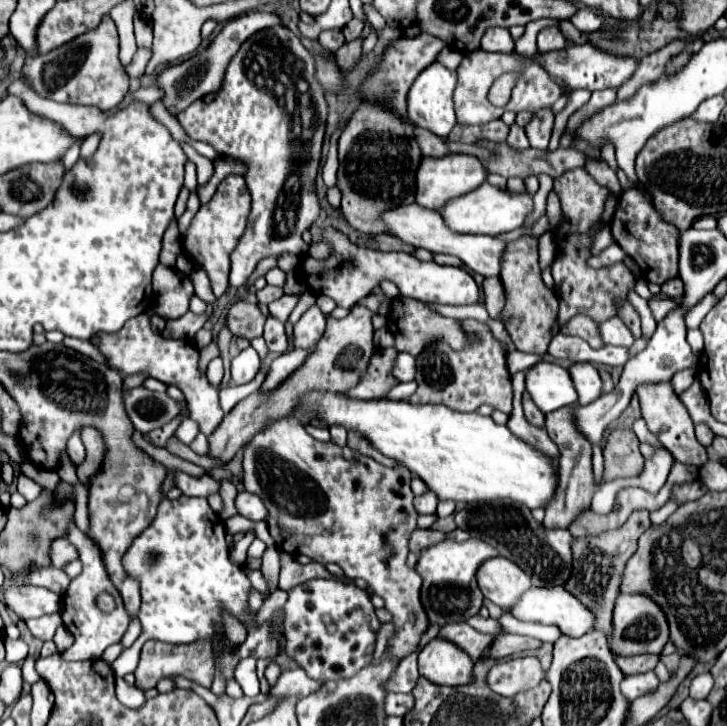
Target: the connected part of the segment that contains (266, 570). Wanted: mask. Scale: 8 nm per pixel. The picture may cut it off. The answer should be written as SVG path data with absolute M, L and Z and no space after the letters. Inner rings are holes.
M276 547L266 549L264 557L262 557L262 573L268 579L270 591L274 591L278 587L278 571L280 571L280 551Z

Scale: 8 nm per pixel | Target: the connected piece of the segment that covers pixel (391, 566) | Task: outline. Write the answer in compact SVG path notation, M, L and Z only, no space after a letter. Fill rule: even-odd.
M296 417L274 421L258 433L244 451L244 487L246 491L262 497L268 507L268 529L280 551L292 555L306 555L316 563L336 563L350 579L364 579L368 587L384 599L384 609L392 615L394 635L388 639L384 659L402 661L418 651L422 635L428 631L430 621L420 601L422 577L414 567L408 567L408 537L416 529L418 513L412 507L410 471L406 467L384 467L374 459L334 443L322 443L310 437Z

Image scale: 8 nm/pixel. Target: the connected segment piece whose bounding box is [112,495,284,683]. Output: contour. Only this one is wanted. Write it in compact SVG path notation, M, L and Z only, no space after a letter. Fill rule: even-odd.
M182 495L174 501L162 501L158 507L158 517L150 529L136 537L130 553L124 557L126 569L130 569L130 573L134 573L134 577L140 581L142 607L138 617L142 621L142 633L134 645L124 649L122 655L112 663L116 677L124 677L136 669L140 649L150 639L170 645L188 645L198 639L210 641L212 653L218 659L218 667L226 683L234 679L240 659L256 657L276 661L280 653L280 637L284 635L284 611L274 611L268 621L258 625L258 611L248 607L252 583L244 573L244 567L234 565L228 559L228 545L224 537L224 521L210 509L204 497ZM224 611L236 617L248 631L246 641L236 645L236 649L226 647L216 633L216 629L224 631ZM272 627L278 627L276 635L272 635Z

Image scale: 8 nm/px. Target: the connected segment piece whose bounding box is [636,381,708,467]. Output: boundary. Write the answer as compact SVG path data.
M670 381L666 383L650 383L650 385L640 385L636 389L638 397L640 397L640 407L642 407L642 417L650 429L650 433L654 433L658 437L658 441L662 443L662 447L666 447L674 459L678 463L688 463L688 465L704 465L708 461L708 453L706 449L698 443L698 439L694 437L694 423L690 419L688 409L682 405L682 401L678 399L674 387Z

